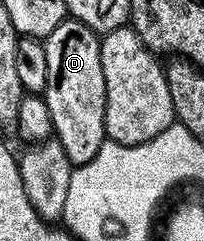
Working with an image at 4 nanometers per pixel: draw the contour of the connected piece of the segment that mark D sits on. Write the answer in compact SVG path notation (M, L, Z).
M68 19L45 39L49 79L45 94L53 115L54 140L65 147L72 166L89 163L105 143L105 71L101 71L101 37L85 23Z

